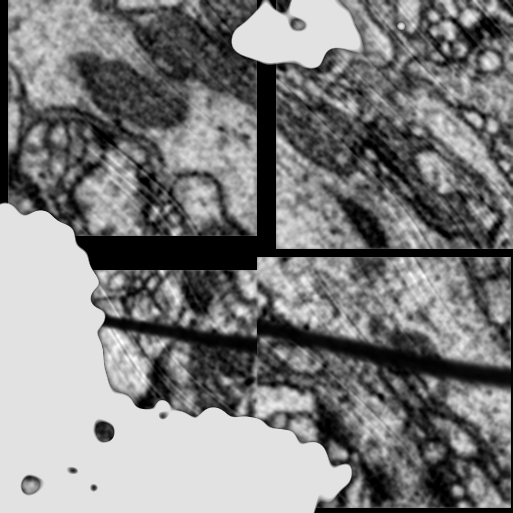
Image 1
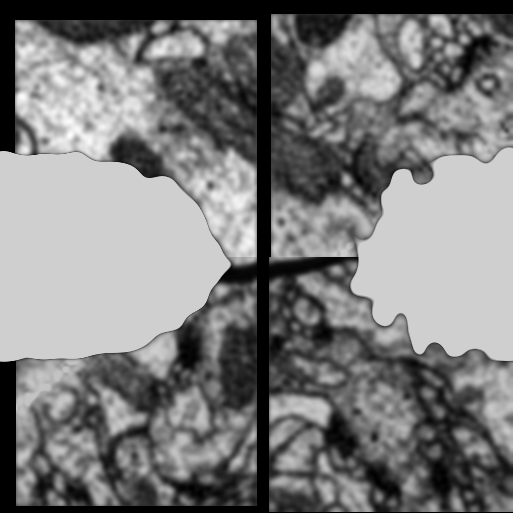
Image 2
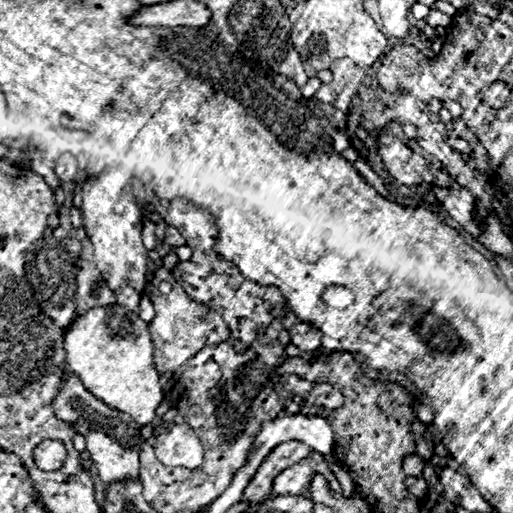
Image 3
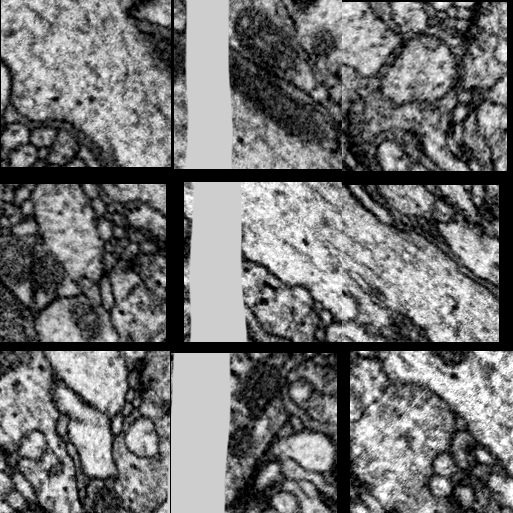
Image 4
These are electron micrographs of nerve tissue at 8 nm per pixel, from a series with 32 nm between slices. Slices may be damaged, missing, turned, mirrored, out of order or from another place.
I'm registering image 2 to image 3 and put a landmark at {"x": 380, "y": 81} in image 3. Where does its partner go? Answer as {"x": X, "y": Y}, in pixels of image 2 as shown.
{"x": 397, "y": 119}

